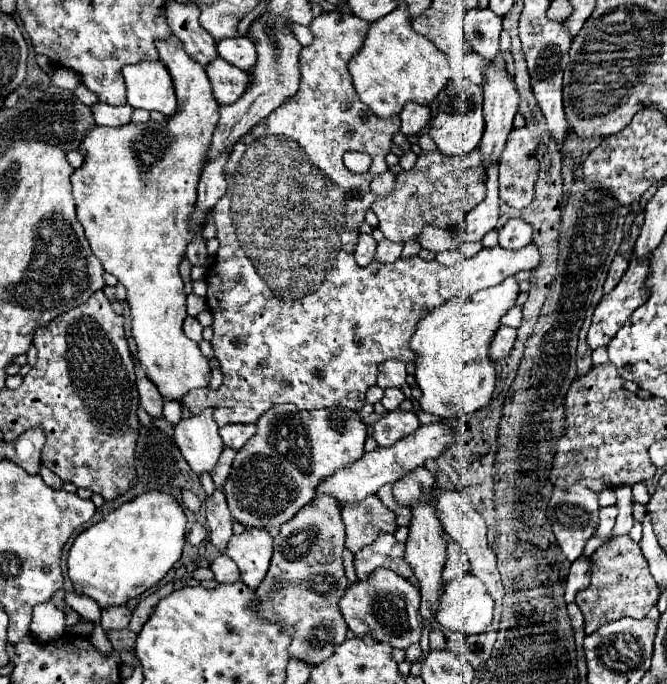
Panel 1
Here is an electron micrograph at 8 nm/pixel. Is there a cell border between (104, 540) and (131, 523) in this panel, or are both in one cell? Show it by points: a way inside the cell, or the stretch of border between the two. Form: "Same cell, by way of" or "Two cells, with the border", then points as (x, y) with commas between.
Same cell, by way of (118, 530)

